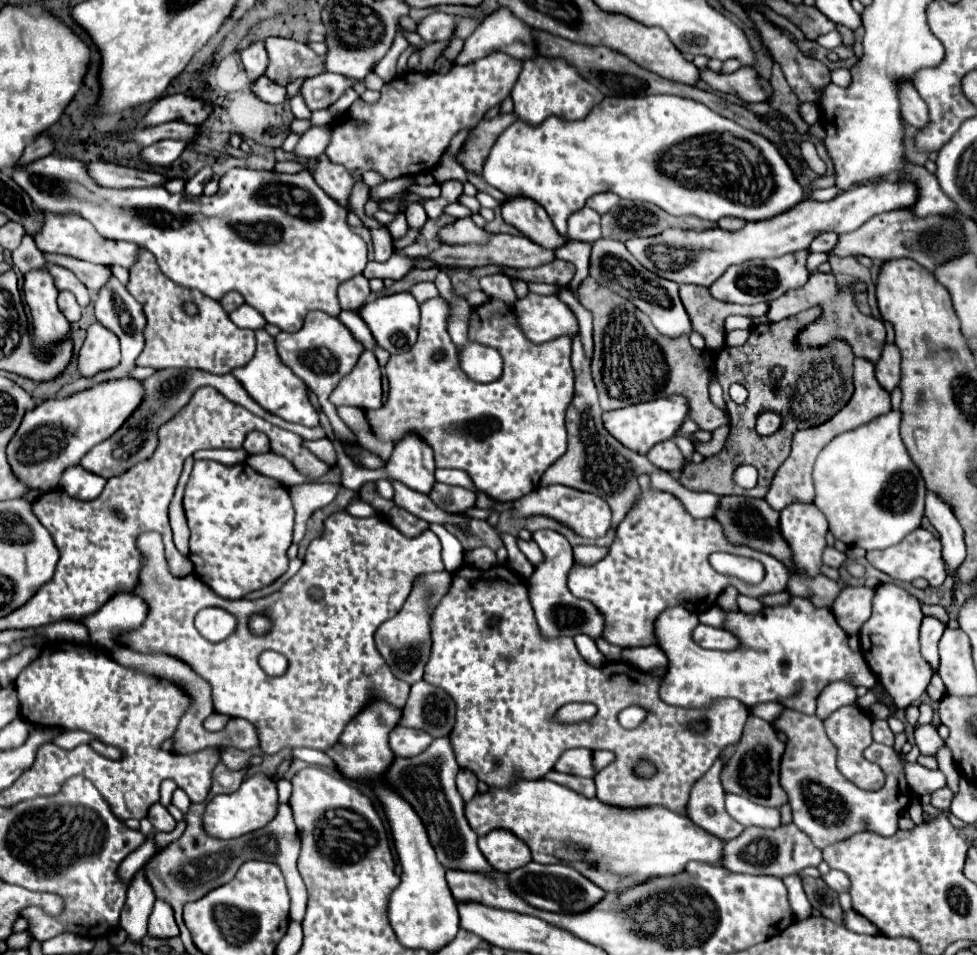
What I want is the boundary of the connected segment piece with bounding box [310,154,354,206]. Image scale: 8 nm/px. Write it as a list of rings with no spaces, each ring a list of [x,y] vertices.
[[[320,154],[314,168],[310,170],[314,182],[328,194],[332,196],[336,202],[348,206],[348,196],[350,196],[350,190],[352,190],[352,176],[348,172],[344,172],[344,168],[332,164],[328,160],[328,156]]]

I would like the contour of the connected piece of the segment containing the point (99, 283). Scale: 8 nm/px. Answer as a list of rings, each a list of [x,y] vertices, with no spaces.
[[[46,256],[46,260],[50,264],[58,264],[58,266],[72,270],[76,278],[92,292],[98,292],[112,278],[112,272],[108,266],[96,266],[96,264],[88,264],[82,260],[72,260],[70,256]]]

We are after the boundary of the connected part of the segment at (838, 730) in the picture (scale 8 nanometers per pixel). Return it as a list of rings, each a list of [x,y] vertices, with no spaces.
[[[844,706],[838,708],[836,712],[830,714],[830,718],[824,720],[824,728],[828,732],[828,738],[834,742],[834,746],[838,748],[838,770],[856,786],[866,788],[866,790],[878,790],[880,784],[884,784],[884,774],[880,772],[880,768],[872,762],[866,762],[862,758],[864,748],[868,748],[872,744],[872,734],[870,734],[870,718],[864,710],[854,708],[854,706]]]

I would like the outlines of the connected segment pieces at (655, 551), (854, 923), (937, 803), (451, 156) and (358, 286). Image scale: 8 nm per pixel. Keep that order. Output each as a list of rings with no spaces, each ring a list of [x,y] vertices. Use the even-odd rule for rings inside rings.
[[[642,474],[638,480],[640,488],[642,488],[642,496],[636,502],[636,506],[626,514],[626,518],[620,522],[618,530],[616,530],[616,540],[610,546],[610,552],[606,558],[598,560],[592,566],[582,566],[582,564],[572,564],[570,572],[568,572],[568,588],[576,598],[586,598],[592,604],[596,604],[600,608],[600,612],[606,618],[606,632],[604,638],[610,644],[622,646],[622,648],[630,648],[630,646],[648,646],[648,644],[656,644],[654,638],[654,620],[656,616],[670,606],[714,606],[716,598],[722,594],[722,590],[726,586],[734,586],[740,594],[744,596],[752,596],[758,598],[762,594],[774,594],[774,592],[784,592],[786,584],[788,584],[788,568],[784,568],[784,564],[780,564],[778,560],[774,560],[768,554],[756,552],[752,548],[744,548],[744,546],[732,546],[728,544],[728,540],[724,540],[722,528],[720,524],[716,524],[714,518],[704,518],[704,520],[696,520],[692,516],[688,516],[686,508],[680,506],[680,500],[674,500],[672,494],[660,494],[650,490],[648,486],[648,476]],[[712,552],[728,552],[728,554],[736,554],[736,556],[746,556],[746,558],[754,558],[758,562],[762,562],[764,566],[764,580],[760,584],[746,584],[740,578],[734,576],[726,576],[716,572],[710,564],[708,564],[708,556]]]
[[[854,910],[844,912],[842,914],[842,924],[852,930],[852,932],[862,932],[862,934],[878,934],[876,926],[872,926],[868,920],[864,920],[860,914],[856,914]]]
[[[946,786],[946,788],[938,790],[938,792],[934,792],[930,798],[932,798],[932,800],[930,800],[930,804],[932,804],[934,808],[938,808],[938,810],[946,810],[946,808],[950,808],[952,792],[950,792],[950,788]]]
[[[462,130],[452,139],[440,162],[432,170],[432,175],[437,183],[441,184],[448,180],[458,180],[462,183],[468,181],[465,170],[456,160],[456,154],[468,137],[469,132],[469,130]]]
[[[362,274],[338,286],[338,300],[342,310],[360,310],[368,298],[370,298],[370,286]]]

